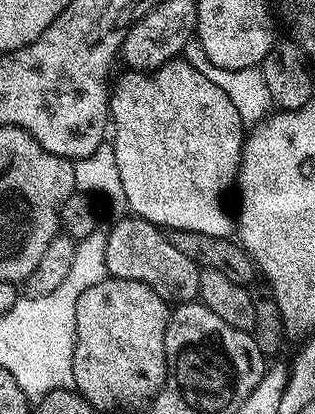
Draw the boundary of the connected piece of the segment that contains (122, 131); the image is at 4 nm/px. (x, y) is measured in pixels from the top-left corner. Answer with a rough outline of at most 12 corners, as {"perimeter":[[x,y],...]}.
{"perimeter":[[185,60],[110,92],[129,213],[231,237],[232,100]]}

